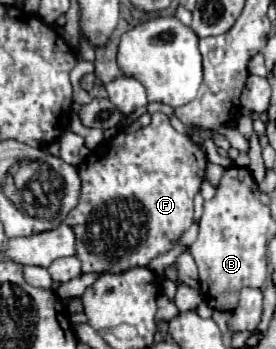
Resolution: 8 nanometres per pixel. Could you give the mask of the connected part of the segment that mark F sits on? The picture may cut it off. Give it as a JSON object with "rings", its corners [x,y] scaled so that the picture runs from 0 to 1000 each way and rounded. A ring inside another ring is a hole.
{"rings":[[[565,321],[551,327],[551,350],[543,361],[529,367],[493,367],[464,384],[428,384],[413,390],[406,401],[384,401],[370,407],[355,424],[341,424],[326,436],[326,447],[283,476],[290,487],[290,516],[297,516],[297,539],[290,539],[290,579],[275,585],[275,596],[246,613],[246,625],[232,630],[246,648],[261,648],[268,670],[275,670],[275,739],[290,739],[297,751],[297,785],[449,785],[457,774],[471,768],[493,768],[493,762],[536,762],[536,751],[580,728],[601,728],[616,711],[638,705],[638,693],[652,688],[652,676],[688,653],[696,630],[703,630],[703,562],[725,550],[725,533],[732,533],[732,516],[739,516],[739,499],[746,499],[746,436],[732,430],[732,418],[717,418],[688,390],[674,384],[652,384],[638,378],[623,361],[616,361],[616,344],[601,327],[587,321]]]}

